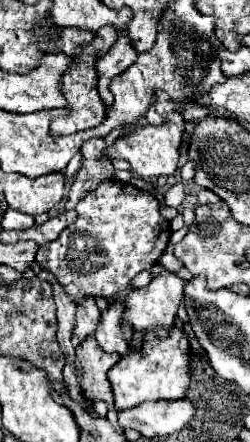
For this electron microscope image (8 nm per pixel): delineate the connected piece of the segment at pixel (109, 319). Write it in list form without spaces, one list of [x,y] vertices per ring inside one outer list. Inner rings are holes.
[[[115,300],[109,304],[105,312],[101,312],[99,326],[95,330],[95,338],[99,346],[107,352],[117,352],[119,356],[127,354],[131,344],[131,326],[123,320],[123,300]]]

